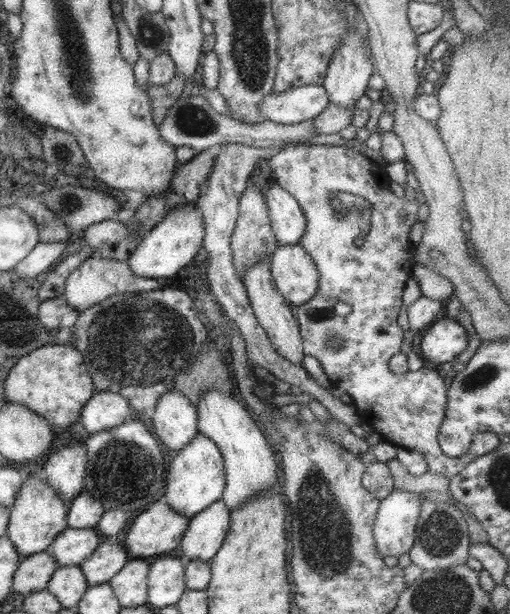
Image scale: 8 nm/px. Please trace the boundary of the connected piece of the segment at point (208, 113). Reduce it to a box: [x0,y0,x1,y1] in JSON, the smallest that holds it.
[156,94,314,153]

